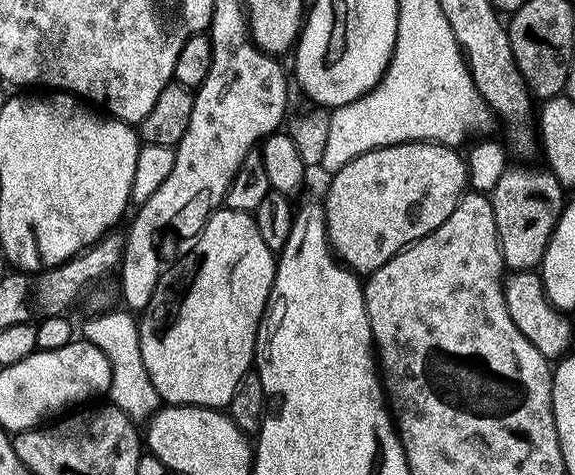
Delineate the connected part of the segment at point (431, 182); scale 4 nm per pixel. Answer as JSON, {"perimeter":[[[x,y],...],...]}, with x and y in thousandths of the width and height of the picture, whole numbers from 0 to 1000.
{"perimeter":[[[706,299],[692,301],[689,307],[657,309],[654,316],[638,318],[626,324],[619,333],[609,337],[600,352],[576,368],[577,385],[570,392],[570,411],[560,417],[563,436],[563,469],[570,482],[570,514],[577,520],[577,533],[597,558],[607,568],[626,581],[647,577],[657,564],[664,564],[664,556],[671,556],[671,547],[678,547],[687,535],[704,526],[710,518],[720,516],[727,505],[734,505],[734,497],[741,497],[748,488],[755,488],[755,480],[762,480],[776,463],[776,455],[783,455],[783,446],[790,446],[790,438],[798,429],[800,419],[807,415],[817,392],[817,368],[814,364],[814,343],[805,322],[798,324],[798,314],[784,307],[767,305],[762,299]]]}

